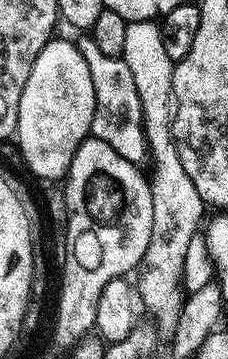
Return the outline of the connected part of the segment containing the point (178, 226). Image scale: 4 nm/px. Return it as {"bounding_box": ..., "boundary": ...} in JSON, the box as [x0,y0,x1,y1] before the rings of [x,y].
{"bounding_box":[121,20,207,338],"boundary":[[[152,20],[128,21],[121,56],[127,70],[131,70],[131,78],[135,78],[135,94],[139,94],[147,152],[151,160],[153,156],[153,172],[151,171],[149,184],[154,214],[151,242],[147,246],[143,267],[140,269],[140,272],[142,271],[141,286],[139,284],[140,303],[153,327],[162,337],[169,338],[179,323],[183,301],[184,258],[191,238],[197,235],[206,219],[207,205],[199,190],[195,190],[195,182],[191,182],[181,161],[181,155],[177,153],[177,144],[173,141],[175,61],[167,58],[160,23]]]}

